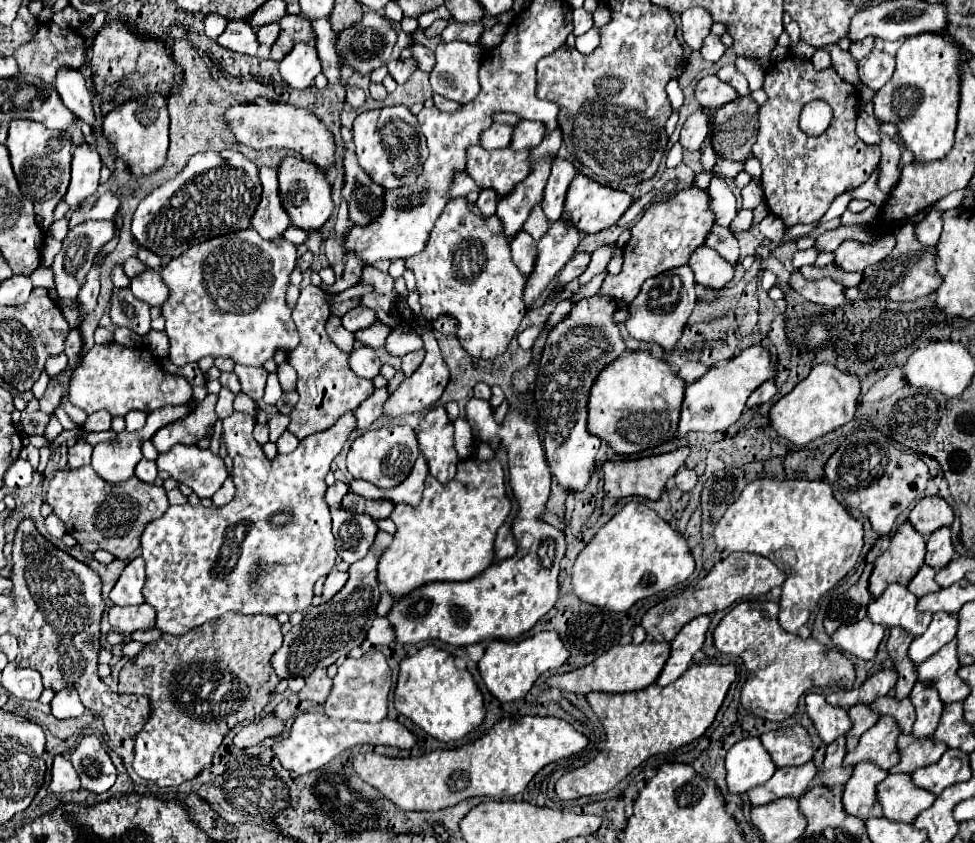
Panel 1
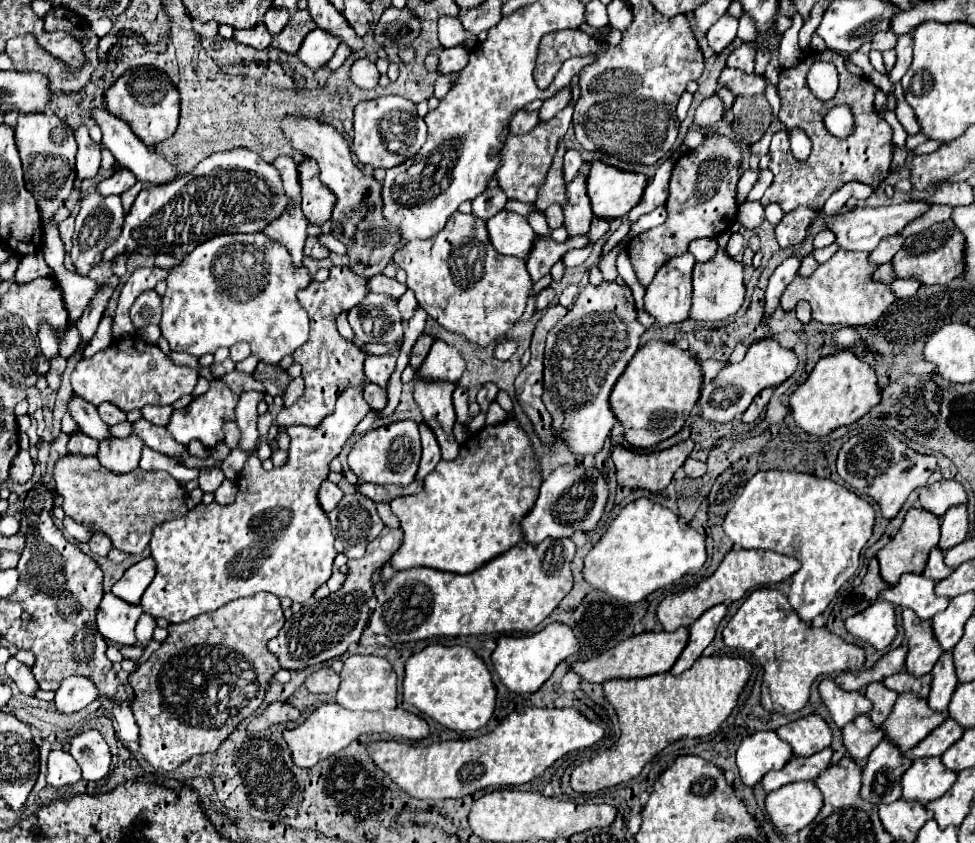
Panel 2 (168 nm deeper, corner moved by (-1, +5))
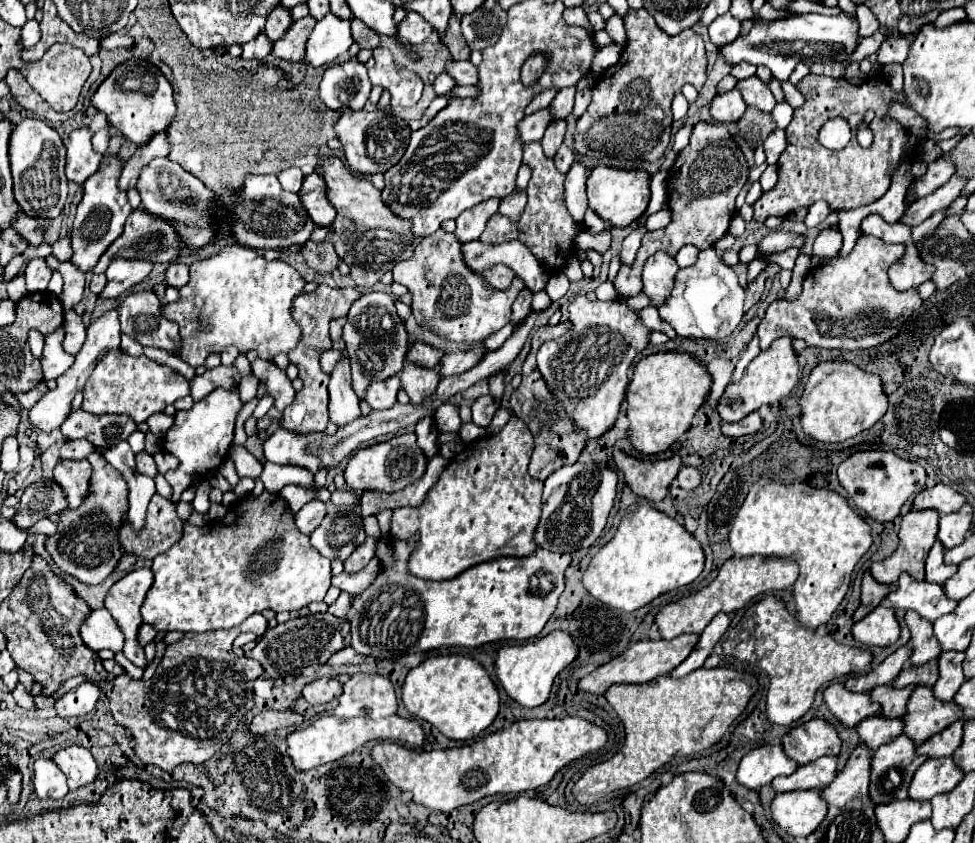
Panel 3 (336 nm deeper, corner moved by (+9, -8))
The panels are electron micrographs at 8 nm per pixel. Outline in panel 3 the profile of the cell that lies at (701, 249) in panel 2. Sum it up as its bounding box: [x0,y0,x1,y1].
[676,245,700,267]

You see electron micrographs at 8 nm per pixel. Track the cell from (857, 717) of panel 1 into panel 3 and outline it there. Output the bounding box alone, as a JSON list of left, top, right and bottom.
[868,685,912,719]

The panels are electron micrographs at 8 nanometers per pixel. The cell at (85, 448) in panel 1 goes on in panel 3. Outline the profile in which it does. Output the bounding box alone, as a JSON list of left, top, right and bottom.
[60,439,96,459]

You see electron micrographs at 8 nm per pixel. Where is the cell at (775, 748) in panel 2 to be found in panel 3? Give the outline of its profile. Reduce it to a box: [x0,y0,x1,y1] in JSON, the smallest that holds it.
[736,745,796,789]

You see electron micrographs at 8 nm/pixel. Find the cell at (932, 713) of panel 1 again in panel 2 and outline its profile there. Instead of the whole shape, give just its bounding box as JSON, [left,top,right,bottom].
[928,650,956,712]

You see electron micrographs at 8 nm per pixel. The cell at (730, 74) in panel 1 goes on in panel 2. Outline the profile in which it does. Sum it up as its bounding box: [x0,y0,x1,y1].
[728,44,756,72]

